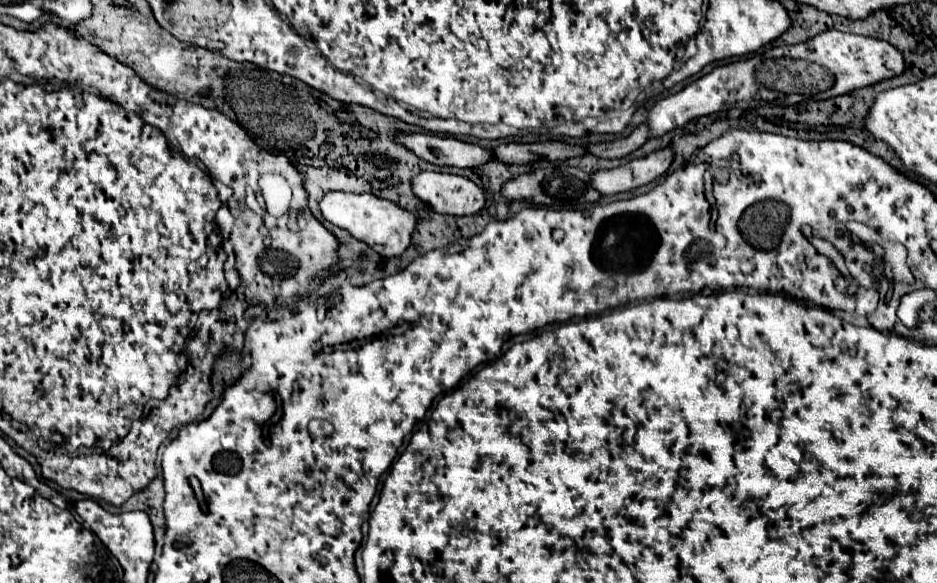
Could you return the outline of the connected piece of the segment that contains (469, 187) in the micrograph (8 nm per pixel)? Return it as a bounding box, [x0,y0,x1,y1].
[412,173,484,215]

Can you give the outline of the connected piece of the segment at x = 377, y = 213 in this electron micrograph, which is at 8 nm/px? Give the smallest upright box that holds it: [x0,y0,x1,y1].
[320,191,418,257]

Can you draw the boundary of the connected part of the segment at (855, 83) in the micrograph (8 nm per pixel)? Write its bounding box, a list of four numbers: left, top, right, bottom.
[772,31,906,99]

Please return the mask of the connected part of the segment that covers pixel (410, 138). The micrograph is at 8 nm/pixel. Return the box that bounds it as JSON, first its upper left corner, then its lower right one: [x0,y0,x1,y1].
[396,133,494,169]

